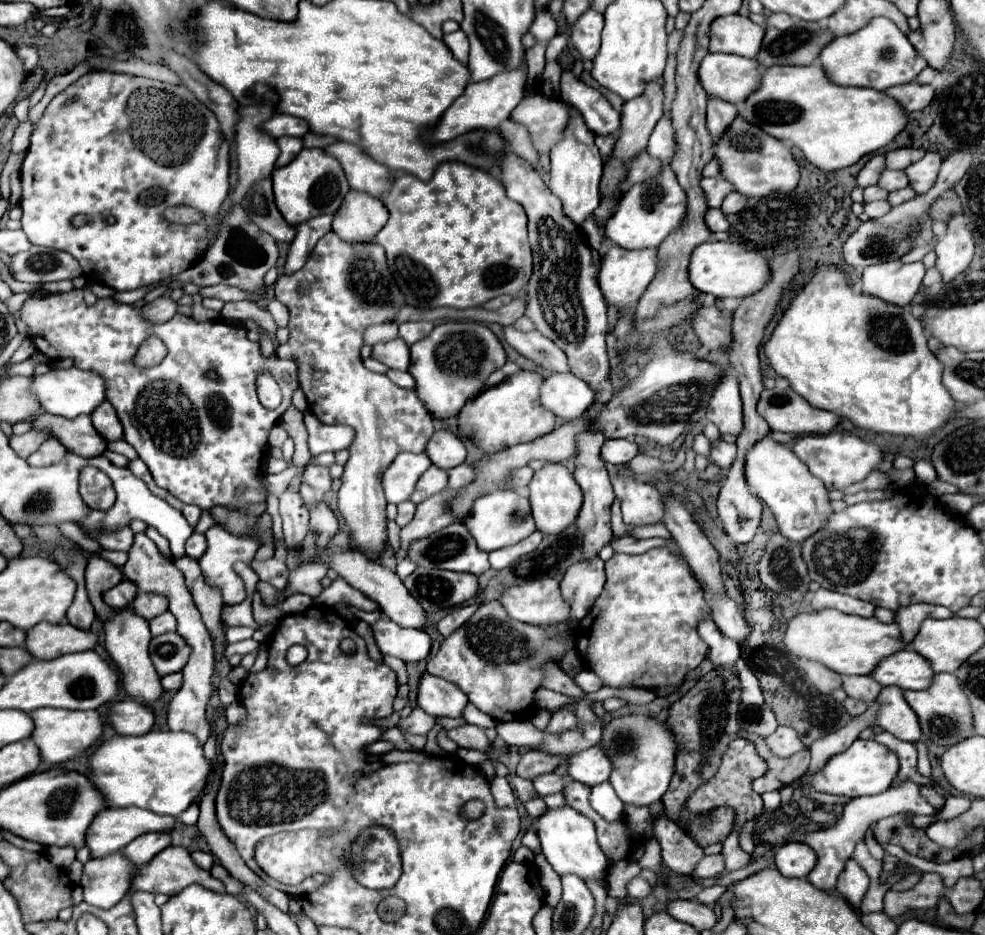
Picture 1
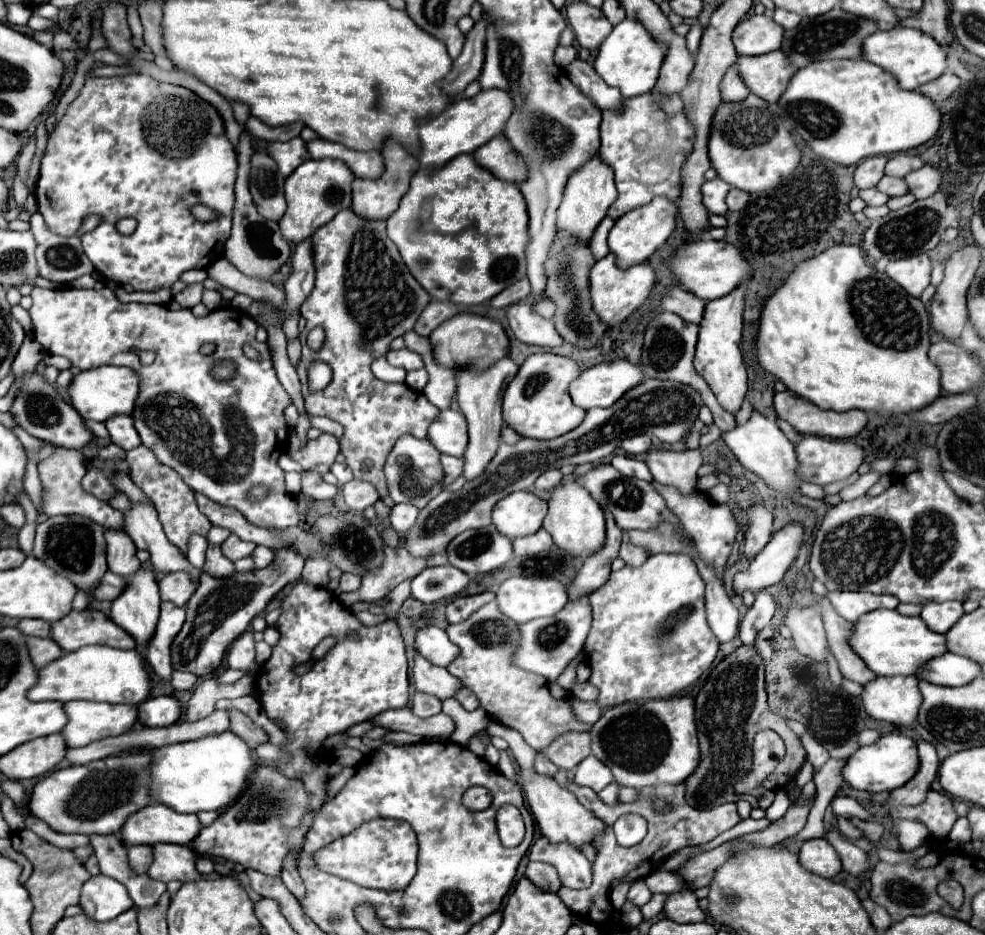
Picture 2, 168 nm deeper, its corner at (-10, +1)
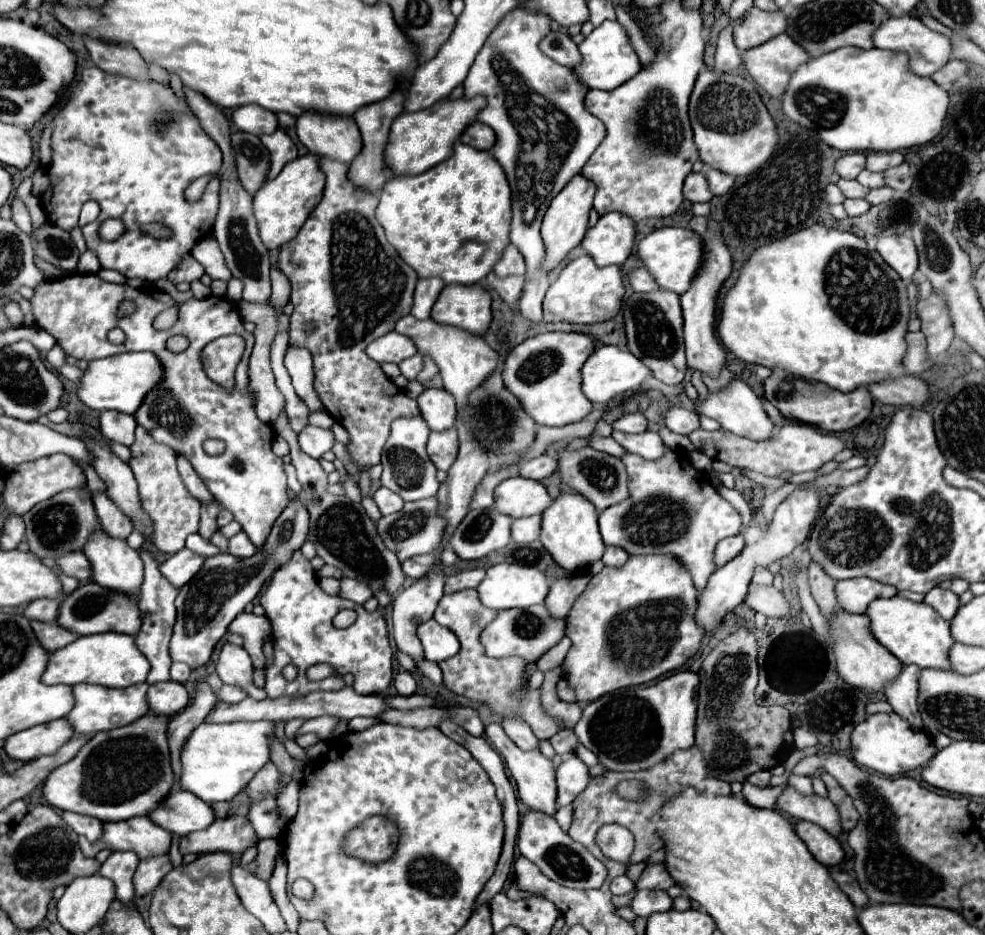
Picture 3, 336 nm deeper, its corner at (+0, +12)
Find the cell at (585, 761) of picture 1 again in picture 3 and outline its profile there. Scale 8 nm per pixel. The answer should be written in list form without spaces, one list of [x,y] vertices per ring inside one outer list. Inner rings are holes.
[[[569,756],[557,768],[557,806],[571,804],[589,784],[589,768],[577,758]]]

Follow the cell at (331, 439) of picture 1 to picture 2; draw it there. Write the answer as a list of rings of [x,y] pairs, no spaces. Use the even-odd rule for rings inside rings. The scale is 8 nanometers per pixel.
[[[323,433],[317,439],[309,441],[305,449],[289,454],[303,469],[311,469],[311,467],[315,467],[319,463],[333,465],[335,457],[339,455],[339,439],[333,437],[333,435]]]

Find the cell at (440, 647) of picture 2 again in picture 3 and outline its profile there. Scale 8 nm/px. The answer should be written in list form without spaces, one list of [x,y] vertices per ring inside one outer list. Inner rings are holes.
[[[435,620],[421,624],[417,628],[417,636],[423,644],[423,654],[427,660],[439,662],[439,660],[447,660],[459,652],[457,636],[449,628],[437,624]]]

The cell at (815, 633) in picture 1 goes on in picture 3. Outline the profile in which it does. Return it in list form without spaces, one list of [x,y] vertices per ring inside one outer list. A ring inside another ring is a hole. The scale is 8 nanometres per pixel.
[[[901,596],[893,598],[877,598],[869,604],[867,616],[871,618],[871,632],[873,636],[903,664],[917,664],[919,668],[937,668],[937,670],[951,670],[949,664],[949,648],[953,646],[951,624],[941,620],[929,604],[921,602],[915,604]]]

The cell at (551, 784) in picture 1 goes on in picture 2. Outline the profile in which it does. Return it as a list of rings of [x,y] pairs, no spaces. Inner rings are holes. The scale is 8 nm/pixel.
[[[537,757],[535,759],[535,771],[537,773],[541,773],[541,775],[547,775],[547,777],[555,777],[555,773],[559,771],[559,767],[555,767],[549,759],[545,759],[545,757]]]

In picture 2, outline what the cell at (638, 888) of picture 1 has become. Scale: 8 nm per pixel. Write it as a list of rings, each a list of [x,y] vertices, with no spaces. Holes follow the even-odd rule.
[[[637,879],[637,881],[633,881],[633,885],[631,885],[631,889],[629,889],[629,893],[627,893],[627,899],[631,901],[631,903],[635,903],[635,905],[645,905],[649,899],[651,899],[651,891],[649,891],[649,887],[645,885],[645,881],[643,879]]]

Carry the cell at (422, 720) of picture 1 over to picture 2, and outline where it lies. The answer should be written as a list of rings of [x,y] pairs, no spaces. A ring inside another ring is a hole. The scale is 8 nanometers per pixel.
[[[415,693],[415,697],[413,697],[413,713],[417,717],[421,717],[421,719],[439,715],[441,713],[441,701],[435,699],[435,697],[431,697],[431,695]]]

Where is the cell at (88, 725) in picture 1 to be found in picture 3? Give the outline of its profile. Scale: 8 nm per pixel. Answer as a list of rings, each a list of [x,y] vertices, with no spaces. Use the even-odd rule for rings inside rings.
[[[147,682],[129,686],[129,688],[105,688],[99,684],[75,684],[73,686],[75,708],[67,714],[67,720],[79,734],[97,734],[101,730],[113,730],[117,726],[127,726],[149,712],[147,688],[149,688]]]

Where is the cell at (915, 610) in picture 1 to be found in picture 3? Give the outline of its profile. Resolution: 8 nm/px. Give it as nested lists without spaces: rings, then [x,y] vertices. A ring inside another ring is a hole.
[[[937,586],[925,594],[925,604],[933,606],[945,620],[953,620],[953,616],[959,610],[959,596],[953,594],[951,590],[943,590]]]

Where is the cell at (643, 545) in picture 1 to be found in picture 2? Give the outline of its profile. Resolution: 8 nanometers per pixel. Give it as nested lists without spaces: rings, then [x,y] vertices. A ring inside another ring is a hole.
[[[623,539],[621,549],[619,549],[619,557],[621,557],[625,563],[637,567],[637,565],[641,565],[641,563],[645,561],[647,549],[643,549],[643,547],[639,547],[639,545],[631,545],[631,541]]]

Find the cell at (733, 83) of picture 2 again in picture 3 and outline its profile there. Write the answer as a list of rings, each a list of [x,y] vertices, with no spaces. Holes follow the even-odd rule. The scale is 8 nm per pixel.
[[[733,24],[721,30],[717,52],[715,52],[715,72],[733,72],[741,66],[741,50],[733,42]]]

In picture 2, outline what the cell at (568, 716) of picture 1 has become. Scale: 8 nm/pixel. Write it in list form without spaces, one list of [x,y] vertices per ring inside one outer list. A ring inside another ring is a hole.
[[[565,731],[557,735],[549,747],[539,751],[543,757],[553,761],[559,769],[575,769],[585,757],[591,755],[591,733],[589,731]]]

